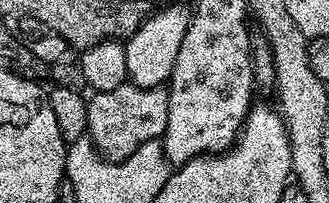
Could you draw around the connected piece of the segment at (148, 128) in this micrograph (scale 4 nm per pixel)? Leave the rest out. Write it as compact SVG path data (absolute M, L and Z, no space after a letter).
M126 82L115 90L93 92L88 101L87 134L106 160L125 160L148 140L161 140L167 130L169 94L164 87L140 88Z

